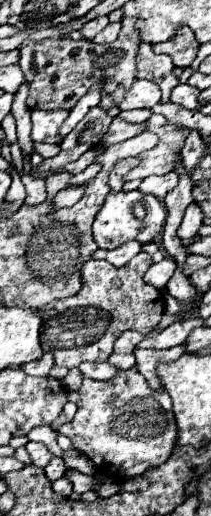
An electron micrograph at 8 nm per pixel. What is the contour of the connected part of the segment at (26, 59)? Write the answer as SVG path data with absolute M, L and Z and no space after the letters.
M123 18L121 34L111 44L93 44L91 40L43 40L43 42L23 42L21 46L21 60L19 66L25 74L25 80L29 84L29 96L27 106L29 110L57 110L65 108L71 110L81 96L95 84L95 70L103 70L103 100L101 106L105 110L111 110L121 102L125 92L135 80L135 56L141 44L141 36L137 34L133 18Z

